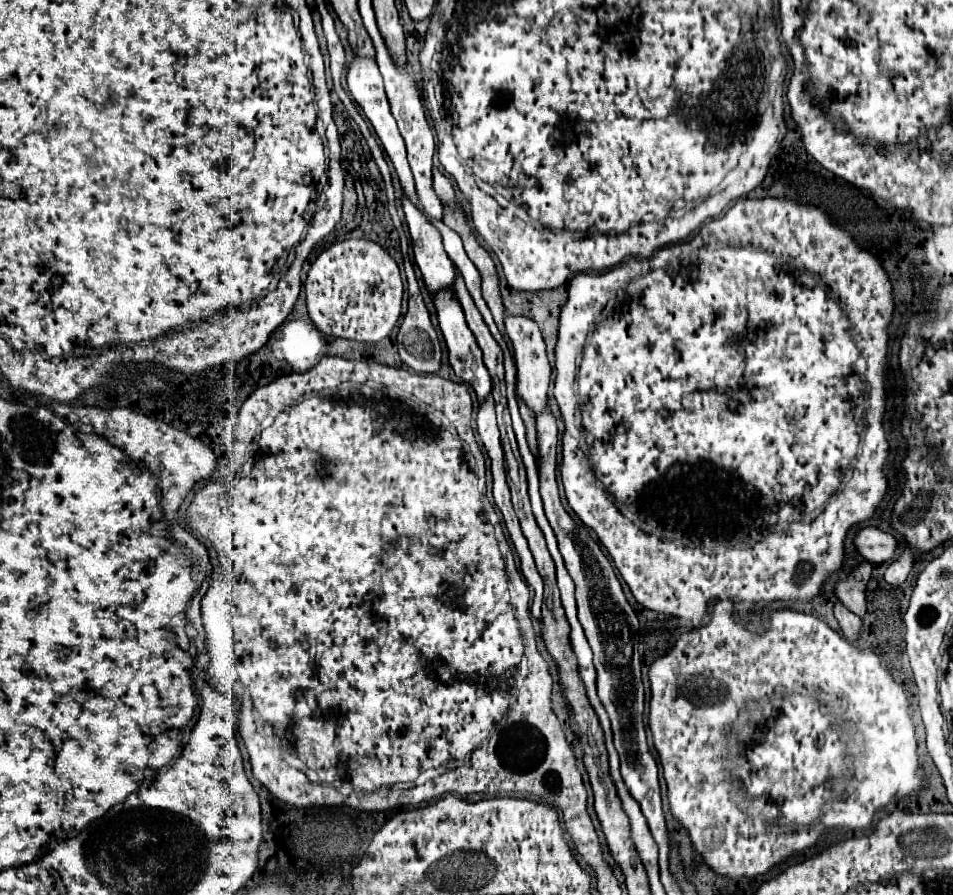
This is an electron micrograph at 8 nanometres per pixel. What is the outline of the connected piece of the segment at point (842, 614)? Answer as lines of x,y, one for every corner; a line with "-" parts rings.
841,601
835,603
835,617
837,617
839,625
841,625
843,635
845,635
849,641
855,641
855,639
859,637
859,633
861,633
861,627
863,627
861,619
859,619
855,613
851,613

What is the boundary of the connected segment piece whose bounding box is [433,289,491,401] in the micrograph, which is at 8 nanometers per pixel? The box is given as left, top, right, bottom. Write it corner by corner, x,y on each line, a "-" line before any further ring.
443,289
433,295
433,303
435,303
435,311
437,311
437,321
439,321
441,333
445,337
447,351
449,351
449,363
451,363
455,375
461,377
465,383
469,383
475,389
479,401
487,399
491,395
491,377
487,373
487,367
483,365
483,355
479,353
479,345
475,345
475,335
471,333
471,329
465,323
463,309
461,309
457,297
453,297
451,289
447,289
447,291

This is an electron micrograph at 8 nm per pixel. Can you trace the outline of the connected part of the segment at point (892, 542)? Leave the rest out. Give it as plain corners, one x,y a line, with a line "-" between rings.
865,527
859,529
855,545
869,563
885,563
895,557
899,541
891,533
885,533
877,527

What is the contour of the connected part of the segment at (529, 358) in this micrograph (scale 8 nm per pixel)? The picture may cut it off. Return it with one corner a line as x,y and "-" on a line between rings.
513,317
513,319
505,319
505,333
511,339
513,351
515,351
517,393
523,399
523,403
529,407
533,417
539,417
539,413
543,413
543,409
547,405
547,387
549,387
549,377
551,377
551,365
547,361
541,331
535,321
531,321
527,317

